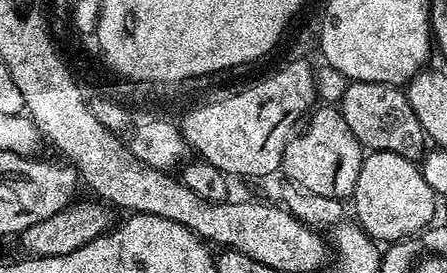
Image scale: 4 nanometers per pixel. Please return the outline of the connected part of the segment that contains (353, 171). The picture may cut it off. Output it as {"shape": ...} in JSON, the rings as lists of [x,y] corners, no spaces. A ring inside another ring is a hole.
{"shape":[[[317,108],[308,115],[302,134],[294,133],[294,138],[285,142],[280,173],[285,174],[290,182],[303,184],[303,188],[311,192],[319,192],[319,196],[345,200],[352,195],[355,180],[359,180],[363,147],[351,128],[347,128],[347,120],[343,120],[340,109],[321,109],[325,110]]]}

